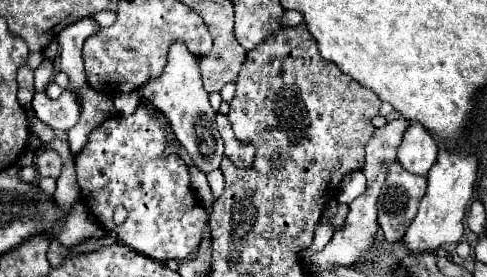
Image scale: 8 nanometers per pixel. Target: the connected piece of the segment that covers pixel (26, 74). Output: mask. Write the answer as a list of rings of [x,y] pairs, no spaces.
[[[28,66],[20,68],[20,72],[18,72],[18,86],[20,88],[28,88],[28,90],[34,88],[34,72]]]

